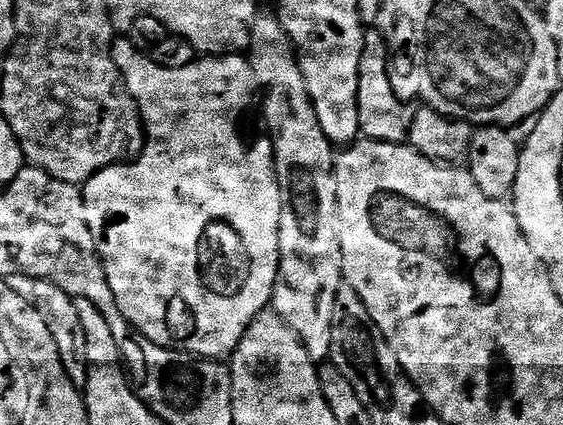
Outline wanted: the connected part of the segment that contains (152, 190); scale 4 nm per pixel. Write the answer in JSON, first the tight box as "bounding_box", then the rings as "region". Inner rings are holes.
{"bounding_box":[81,38,282,361],"region":[[[115,38],[112,57],[122,70],[122,79],[128,93],[138,102],[138,112],[142,115],[144,128],[144,146],[133,161],[123,161],[98,171],[81,188],[84,209],[88,213],[88,229],[92,229],[92,237],[96,241],[98,256],[102,258],[108,285],[112,285],[112,297],[116,297],[120,313],[139,333],[161,347],[189,351],[199,359],[222,361],[234,354],[254,319],[271,306],[274,286],[278,280],[282,194],[274,164],[274,145],[273,142],[262,143],[258,148],[246,151],[246,147],[238,143],[242,114],[254,95],[254,87],[256,88],[254,70],[249,58],[242,53],[214,53],[209,57],[195,58],[194,62],[180,69],[172,69],[160,65],[147,52],[145,55],[144,52],[138,51],[137,46],[139,47],[139,44],[133,38]]]}

